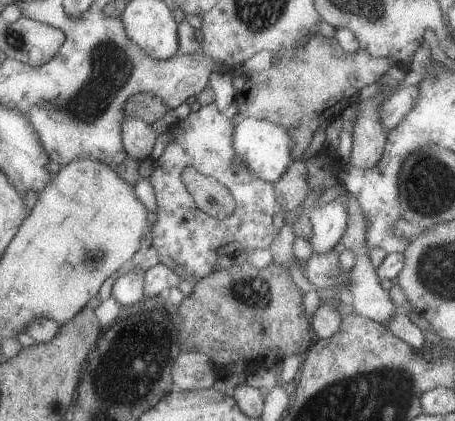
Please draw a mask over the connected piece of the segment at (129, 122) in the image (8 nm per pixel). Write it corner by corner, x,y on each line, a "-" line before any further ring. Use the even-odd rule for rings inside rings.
137,117
124,118
120,135
125,155
138,162
148,158
157,138
152,126

